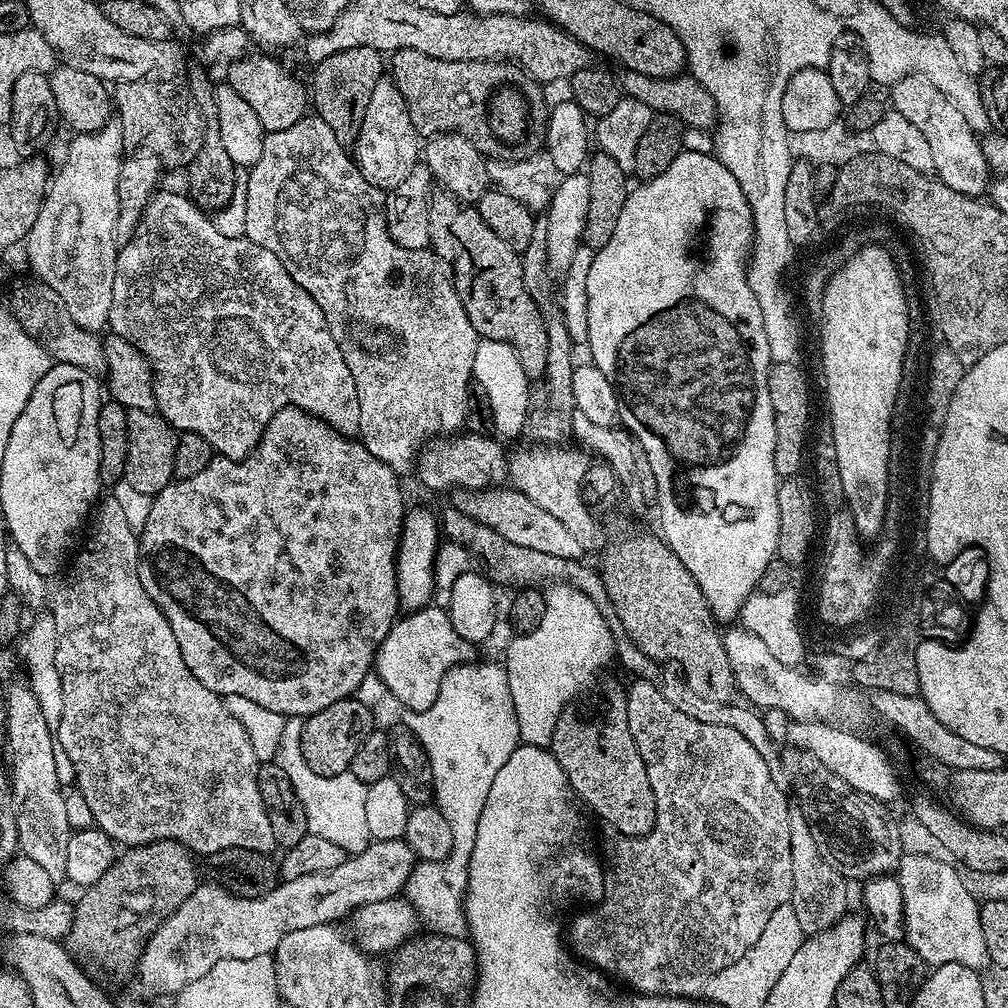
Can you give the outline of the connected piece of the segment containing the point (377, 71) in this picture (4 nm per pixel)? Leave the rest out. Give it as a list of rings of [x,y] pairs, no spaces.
[[[358,46],[330,54],[330,58],[315,65],[311,71],[310,104],[315,115],[320,116],[322,122],[330,126],[330,130],[334,130],[334,138],[338,138],[340,144],[355,145],[356,135],[360,132],[360,124],[364,120],[364,106],[372,85],[377,78],[385,75],[385,57],[377,48]]]

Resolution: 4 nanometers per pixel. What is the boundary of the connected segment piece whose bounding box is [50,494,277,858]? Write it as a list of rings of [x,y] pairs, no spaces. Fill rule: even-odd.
[[[115,494],[106,496],[95,505],[94,519],[91,521],[92,533],[89,534],[84,549],[80,553],[79,551],[75,553],[76,561],[75,556],[71,561],[72,573],[69,574],[68,581],[57,592],[55,589],[50,600],[50,615],[52,621],[56,623],[56,669],[62,682],[62,718],[54,730],[54,738],[59,751],[66,758],[70,758],[74,766],[76,771],[74,784],[90,806],[90,812],[93,814],[92,823],[120,846],[173,840],[186,846],[189,852],[204,858],[227,848],[275,853],[277,847],[274,842],[274,829],[270,827],[270,818],[266,814],[266,806],[260,793],[261,765],[257,761],[250,738],[241,722],[230,714],[225,701],[206,686],[202,686],[202,682],[198,682],[198,678],[194,678],[194,674],[186,666],[182,650],[178,646],[178,638],[174,638],[170,630],[170,622],[166,622],[162,610],[158,610],[158,606],[152,601],[150,594],[146,594],[140,581],[138,574],[140,541],[137,529],[130,526],[130,521],[126,519],[126,514],[122,511]]]

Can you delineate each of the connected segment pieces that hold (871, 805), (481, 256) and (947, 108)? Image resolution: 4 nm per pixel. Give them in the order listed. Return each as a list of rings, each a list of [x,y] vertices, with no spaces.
[[[791,746],[785,749],[784,768],[796,783],[796,796],[800,799],[797,800],[798,806],[808,820],[814,843],[818,845],[818,850],[822,850],[822,858],[832,864],[840,860],[836,869],[852,882],[895,873],[902,855],[900,828],[892,821],[888,808],[880,807],[874,797],[847,785],[810,753]]]
[[[443,190],[437,193],[428,202],[430,248],[450,269],[466,318],[470,318],[477,337],[508,343],[517,352],[519,368],[525,371],[529,381],[539,381],[548,369],[550,328],[544,323],[544,313],[532,301],[530,294],[526,294],[521,253],[506,246],[506,242],[502,242],[486,222],[482,222],[475,207]]]
[[[911,74],[901,77],[892,88],[891,107],[902,114],[902,118],[914,122],[918,130],[922,130],[922,138],[926,138],[934,158],[935,175],[946,186],[950,186],[950,190],[958,190],[962,195],[973,198],[983,197],[983,192],[985,195],[990,188],[990,165],[981,137],[973,132],[966,118],[958,114],[958,106],[954,106],[954,102],[950,102],[950,98],[946,98],[946,94],[942,94],[934,82],[924,76]]]

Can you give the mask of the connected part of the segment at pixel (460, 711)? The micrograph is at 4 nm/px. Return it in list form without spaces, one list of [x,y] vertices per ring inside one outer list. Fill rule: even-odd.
[[[469,662],[456,664],[448,669],[442,678],[442,686],[433,695],[432,704],[424,712],[415,713],[411,718],[410,730],[418,738],[418,742],[426,750],[432,779],[430,787],[434,793],[435,807],[440,809],[442,818],[450,822],[450,835],[454,838],[452,852],[444,860],[430,860],[417,863],[412,873],[416,875],[416,888],[406,896],[409,904],[414,906],[420,922],[429,933],[441,931],[440,911],[464,911],[464,897],[468,887],[468,863],[474,854],[474,838],[478,838],[478,818],[482,818],[482,806],[486,806],[486,798],[490,795],[490,785],[494,782],[498,770],[506,766],[506,758],[514,754],[520,744],[518,722],[514,714],[514,702],[510,698],[510,682],[506,670],[502,666],[496,668],[492,664]]]

